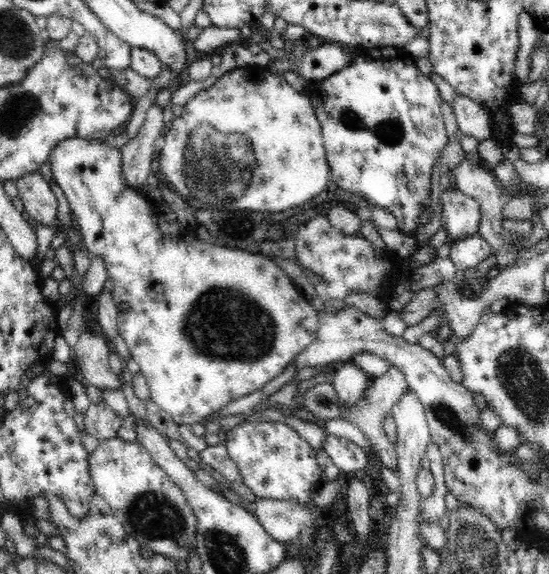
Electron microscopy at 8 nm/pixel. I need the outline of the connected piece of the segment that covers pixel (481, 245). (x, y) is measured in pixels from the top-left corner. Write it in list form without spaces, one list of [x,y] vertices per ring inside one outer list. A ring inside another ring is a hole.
[[[477,232],[475,235],[450,244],[448,256],[459,270],[475,268],[492,253],[489,242]]]

